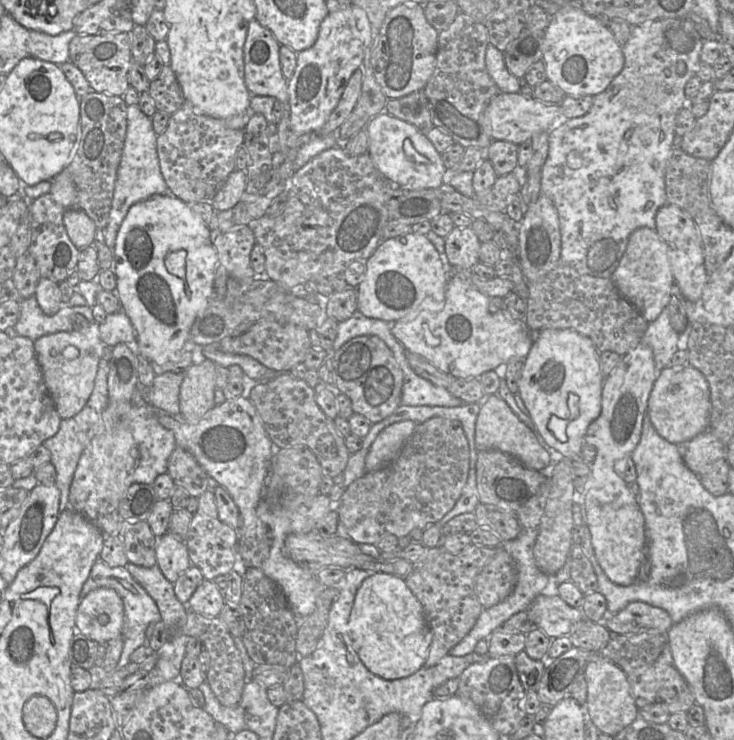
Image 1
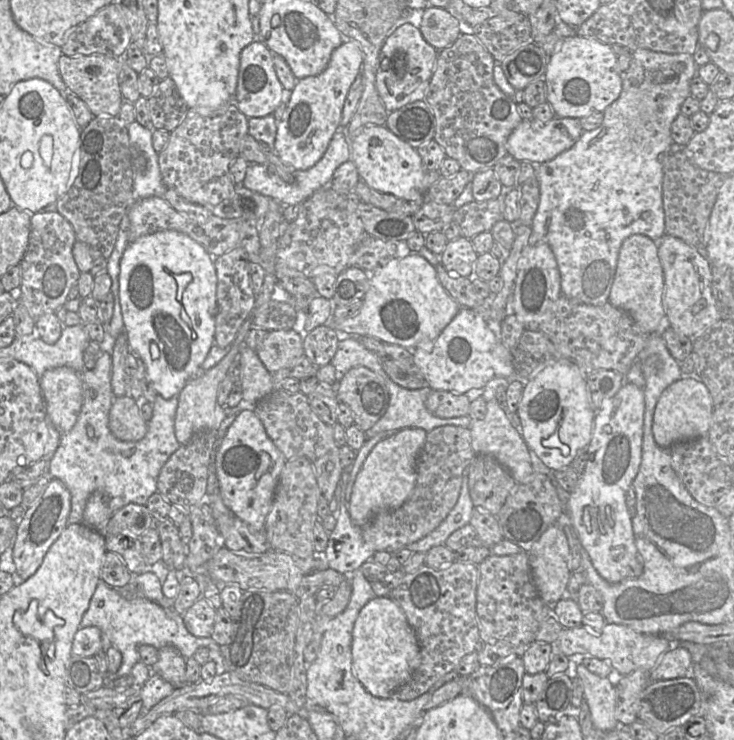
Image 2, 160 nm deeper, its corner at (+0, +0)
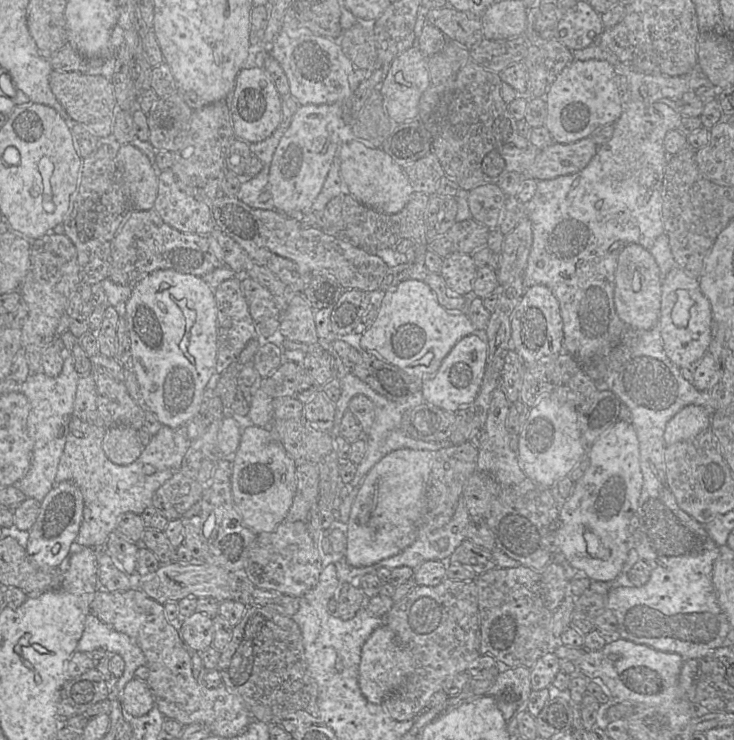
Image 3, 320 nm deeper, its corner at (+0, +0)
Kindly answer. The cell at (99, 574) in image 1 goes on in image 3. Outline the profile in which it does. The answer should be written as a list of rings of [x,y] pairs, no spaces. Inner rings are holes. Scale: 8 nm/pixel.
[[[89,613],[77,651],[91,655],[97,650],[104,650],[109,655],[118,654],[124,659],[123,675],[118,679],[113,677],[112,683],[110,683],[111,696],[120,699],[125,685],[134,678],[135,671],[140,666],[146,665],[146,657],[129,636],[114,630],[100,621],[94,614]]]

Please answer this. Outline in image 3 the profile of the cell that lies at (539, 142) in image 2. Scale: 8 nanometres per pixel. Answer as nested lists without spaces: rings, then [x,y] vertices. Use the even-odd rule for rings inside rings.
[[[590,136],[567,144],[553,142],[539,150],[525,176],[539,181],[579,172],[589,164],[597,149]]]

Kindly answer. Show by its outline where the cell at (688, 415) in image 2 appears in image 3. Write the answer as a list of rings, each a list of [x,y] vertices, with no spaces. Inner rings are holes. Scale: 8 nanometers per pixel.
[[[688,405],[682,408],[665,427],[664,442],[666,446],[688,440],[709,429],[712,414],[713,412],[704,406]]]

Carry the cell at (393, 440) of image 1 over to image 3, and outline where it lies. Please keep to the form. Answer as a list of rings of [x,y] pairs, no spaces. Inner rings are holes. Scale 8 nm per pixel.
[[[399,449],[383,457],[367,474],[353,502],[345,558],[353,567],[365,567],[393,557],[418,537],[426,512],[427,480],[435,451]]]

